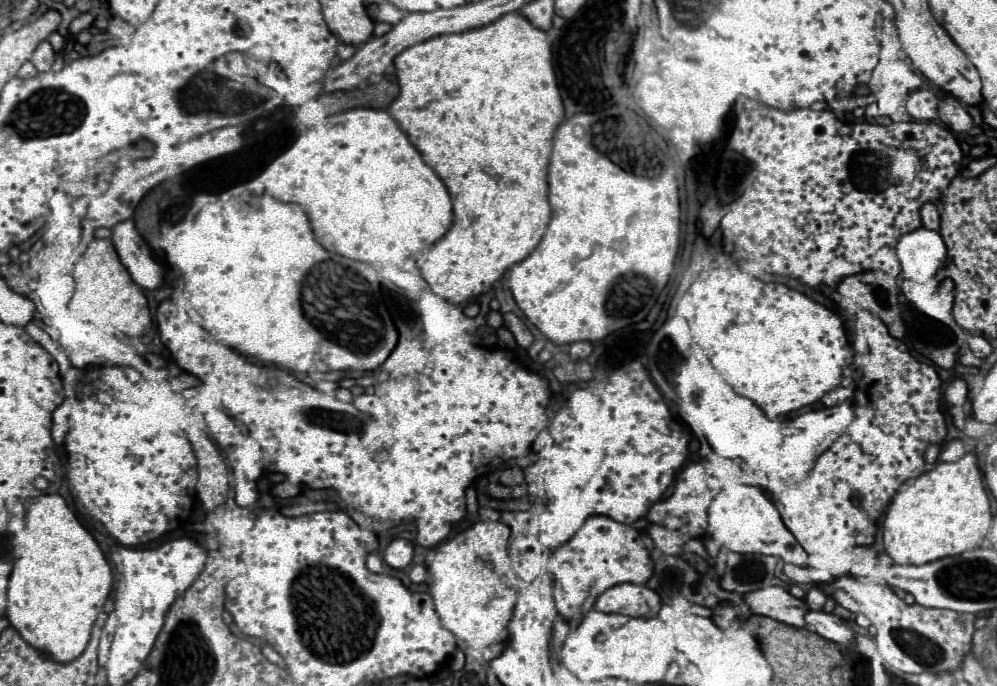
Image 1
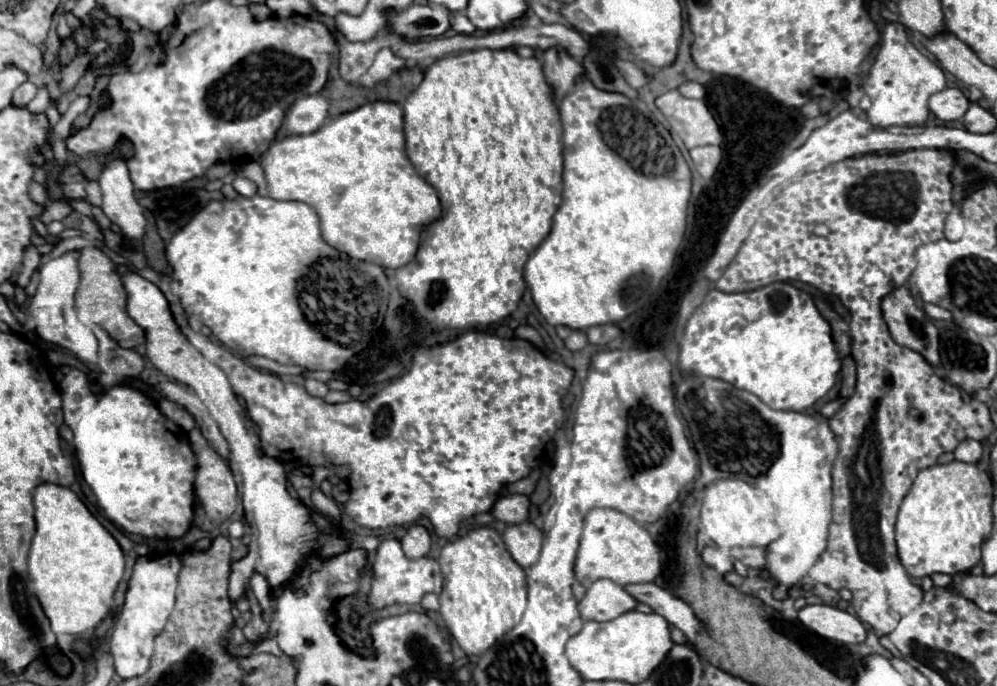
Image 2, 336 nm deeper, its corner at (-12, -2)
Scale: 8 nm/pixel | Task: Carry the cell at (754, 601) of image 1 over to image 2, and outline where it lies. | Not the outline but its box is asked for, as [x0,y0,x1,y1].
[797,604,867,644]

